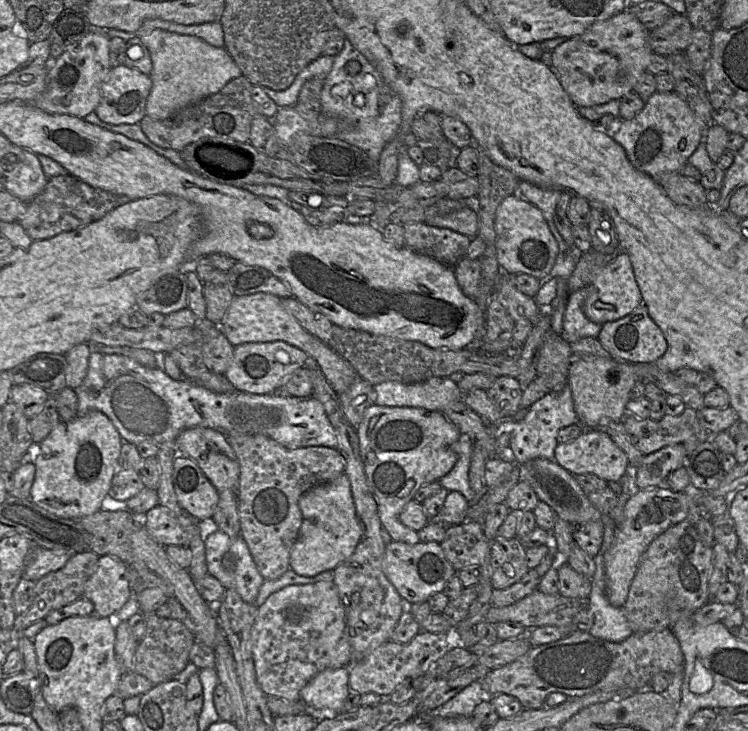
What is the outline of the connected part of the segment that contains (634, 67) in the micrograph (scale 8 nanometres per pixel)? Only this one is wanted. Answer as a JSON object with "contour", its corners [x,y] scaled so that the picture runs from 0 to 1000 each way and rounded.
{"contour":[[[838,12],[807,27],[793,31],[779,47],[757,55],[745,63],[735,77],[735,93],[770,146],[794,146],[832,135],[846,126],[856,105],[865,97],[873,74],[868,57],[868,41]]]}

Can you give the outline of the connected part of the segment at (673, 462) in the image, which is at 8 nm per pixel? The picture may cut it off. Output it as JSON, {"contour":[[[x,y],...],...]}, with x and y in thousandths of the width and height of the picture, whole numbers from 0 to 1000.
{"contour":[[[910,607],[890,610],[862,622],[850,643],[852,666],[861,670],[886,665],[894,648],[916,637],[918,628],[918,618]]]}

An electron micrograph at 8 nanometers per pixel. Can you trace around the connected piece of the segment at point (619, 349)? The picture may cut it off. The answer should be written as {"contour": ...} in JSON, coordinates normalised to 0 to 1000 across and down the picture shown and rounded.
{"contour":[[[861,415],[836,434],[807,442],[798,465],[820,490],[842,497],[874,497],[889,484],[893,473],[884,450],[868,432]]]}

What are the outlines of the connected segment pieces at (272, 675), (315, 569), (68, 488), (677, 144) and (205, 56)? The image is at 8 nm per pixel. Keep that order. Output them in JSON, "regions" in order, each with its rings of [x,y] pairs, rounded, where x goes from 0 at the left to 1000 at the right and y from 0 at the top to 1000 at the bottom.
{"regions":[[[[444,795],[385,800],[362,813],[345,830],[336,865],[342,930],[362,953],[398,959],[402,943],[434,915],[463,912],[469,906],[461,836]]],[[[459,647],[444,659],[417,666],[401,679],[398,691],[404,717],[388,756],[388,777],[412,789],[445,780],[472,758],[483,735],[465,653]]],[[[122,561],[112,569],[103,569],[91,577],[82,575],[53,606],[53,621],[45,631],[48,646],[41,668],[41,684],[64,700],[95,711],[104,711],[135,698],[158,640],[164,606],[168,605],[164,603],[148,575],[132,561]]],[[[878,124],[849,160],[832,164],[820,190],[836,204],[840,218],[850,231],[881,248],[888,238],[910,235],[936,194],[943,192],[944,179],[918,140],[904,126]]],[[[189,36],[184,51],[198,66],[203,82],[203,122],[195,157],[209,164],[231,160],[245,148],[293,126],[305,112],[324,104],[321,93],[301,64],[286,64],[271,53]]]]}

